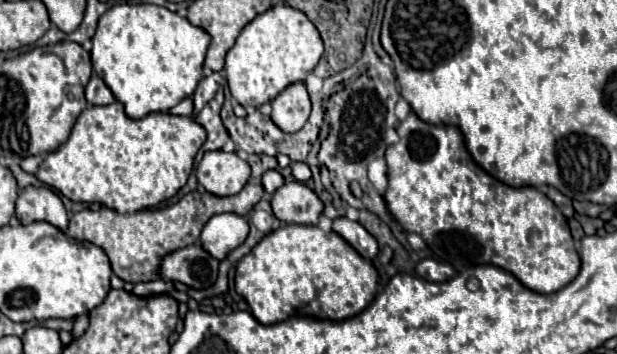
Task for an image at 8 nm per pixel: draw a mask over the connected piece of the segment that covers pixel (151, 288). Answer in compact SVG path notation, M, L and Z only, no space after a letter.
M159 279L158 281L142 282L135 284L132 293L139 297L148 297L173 291L173 282Z

